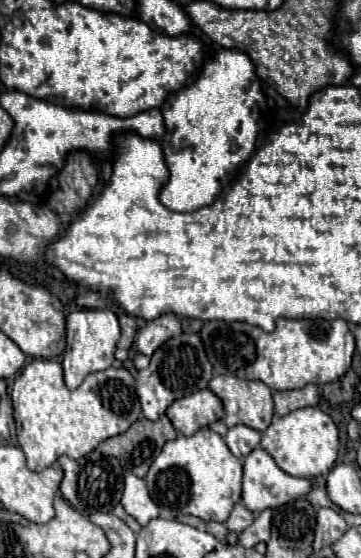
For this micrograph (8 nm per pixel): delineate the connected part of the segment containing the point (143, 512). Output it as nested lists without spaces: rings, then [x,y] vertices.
[[[132,471],[124,473],[124,495],[122,495],[124,509],[144,527],[150,519],[158,517],[158,505],[150,499],[146,481],[136,477]]]

